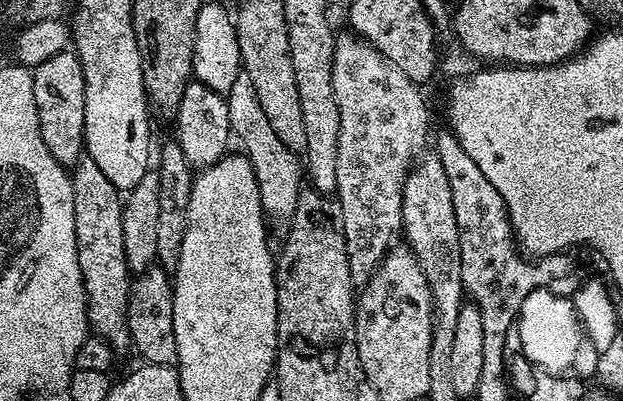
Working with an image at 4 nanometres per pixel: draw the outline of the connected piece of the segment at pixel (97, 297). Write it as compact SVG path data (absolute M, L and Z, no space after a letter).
M81 155L78 163L71 165L72 189L74 190L74 234L78 246L78 266L82 270L84 293L88 299L88 327L95 335L107 340L113 349L128 348L128 285L130 283L130 269L126 258L126 246L122 234L121 193L112 185L110 178L102 174L98 162L94 162L88 155Z

